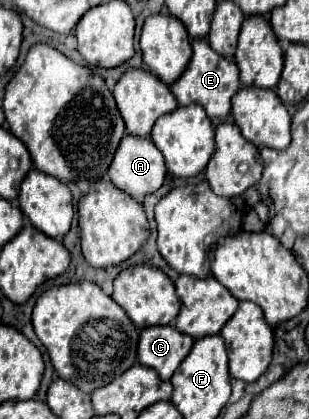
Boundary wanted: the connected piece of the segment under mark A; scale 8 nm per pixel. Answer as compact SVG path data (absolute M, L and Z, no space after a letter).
M126 135L122 139L122 145L118 147L118 153L114 155L114 161L112 161L110 169L108 169L108 177L118 189L128 193L130 197L134 197L134 199L144 197L144 195L154 193L156 189L162 187L162 183L166 179L164 157L148 137L130 137L130 135Z

